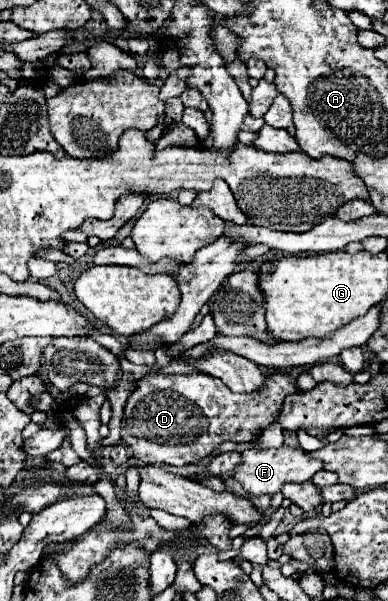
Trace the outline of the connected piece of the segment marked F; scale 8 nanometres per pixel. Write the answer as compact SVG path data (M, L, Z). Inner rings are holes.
M282 445L280 449L248 449L242 451L242 463L234 469L234 479L242 483L244 491L252 497L258 495L274 495L280 491L284 483L304 483L314 477L316 471L322 469L322 461L312 459L302 451L302 447L288 447Z

